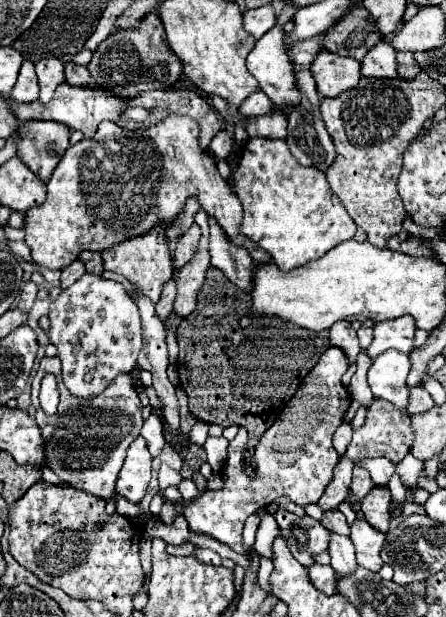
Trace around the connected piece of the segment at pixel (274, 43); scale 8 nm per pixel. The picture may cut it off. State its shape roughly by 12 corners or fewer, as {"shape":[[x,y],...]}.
{"shape":[[283,26],[247,56],[261,90],[283,110],[299,106]]}

